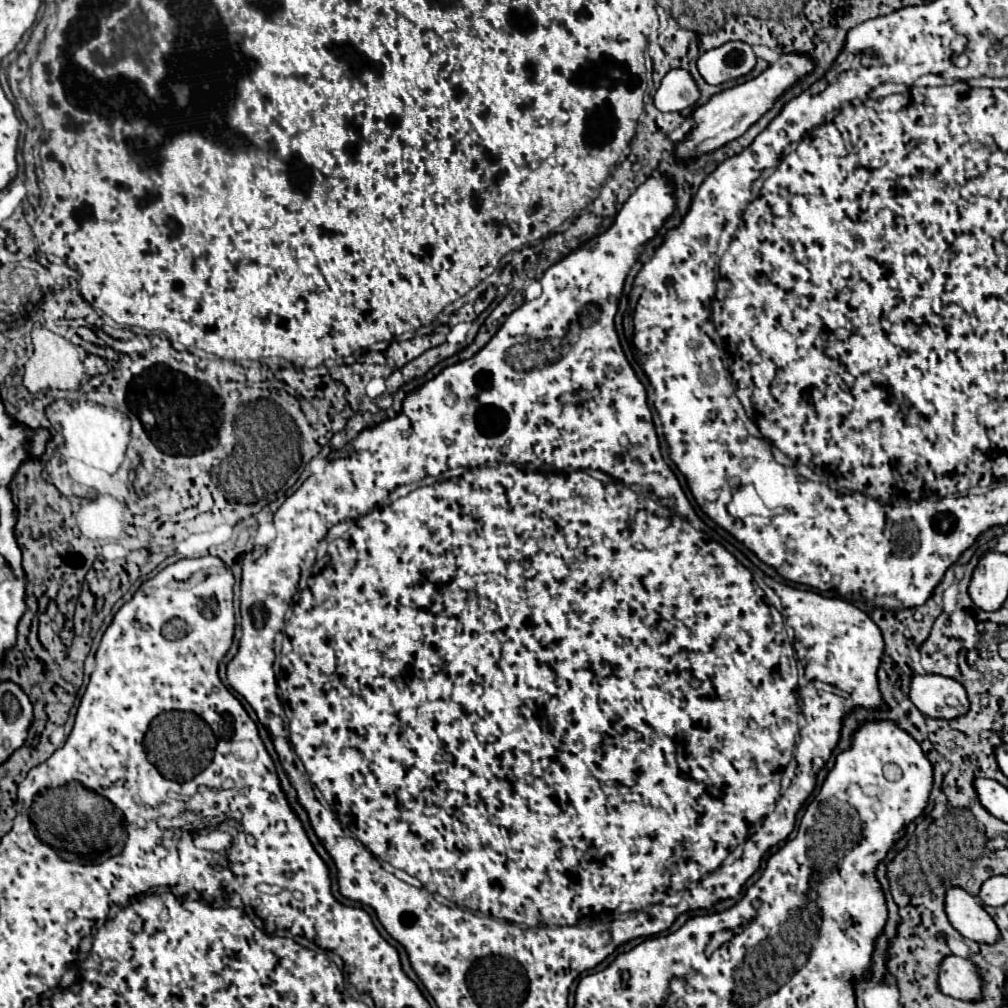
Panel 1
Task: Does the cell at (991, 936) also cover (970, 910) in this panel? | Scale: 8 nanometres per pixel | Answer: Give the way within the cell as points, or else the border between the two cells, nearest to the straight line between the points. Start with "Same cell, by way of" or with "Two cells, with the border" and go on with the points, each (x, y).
Same cell, by way of (977, 925)

